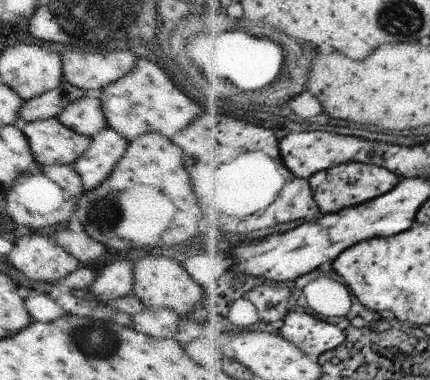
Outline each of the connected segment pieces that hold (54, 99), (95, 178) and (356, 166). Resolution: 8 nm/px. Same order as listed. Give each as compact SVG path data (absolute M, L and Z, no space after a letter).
M63 80L60 86L53 88L51 91L45 92L36 98L28 99L22 105L19 117L13 126L22 130L25 124L32 121L57 117L60 111L68 106L68 103L86 96L98 98L101 92L102 90L86 91Z
M108 126L91 138L86 152L71 163L82 179L84 192L89 193L108 178L128 143L127 138Z
M352 161L319 172L311 178L321 214L340 212L344 208L366 204L371 200L392 192L402 181L395 171L362 161Z

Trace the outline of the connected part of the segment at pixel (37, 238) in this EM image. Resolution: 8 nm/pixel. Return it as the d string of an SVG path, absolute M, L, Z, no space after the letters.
M29 231L22 234L24 238L14 242L8 260L31 283L40 280L53 284L65 279L78 268L79 260L51 243L48 238Z

